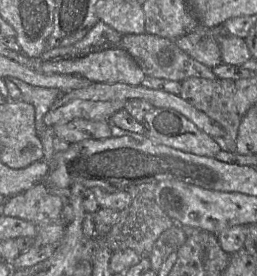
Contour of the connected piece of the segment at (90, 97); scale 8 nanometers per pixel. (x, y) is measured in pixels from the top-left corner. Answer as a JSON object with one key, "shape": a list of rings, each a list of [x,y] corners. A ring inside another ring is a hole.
{"shape":[[[91,82],[86,87],[63,92],[46,113],[43,122],[47,127],[52,127],[56,124],[67,123],[79,118],[89,120],[110,120],[115,112],[124,108],[127,101],[134,99],[145,100],[155,108],[163,107],[174,109],[192,121],[200,130],[204,131],[211,137],[223,137],[224,135],[223,128],[217,122],[188,103],[180,95],[150,89],[142,84],[132,86],[124,83]]]}

